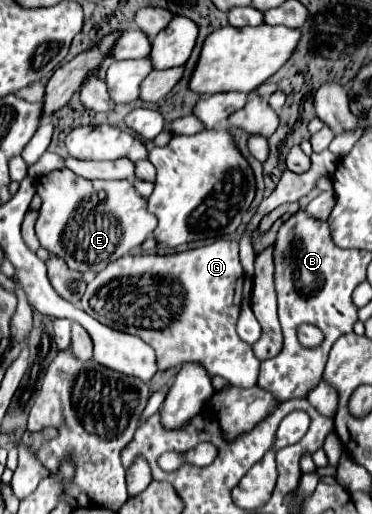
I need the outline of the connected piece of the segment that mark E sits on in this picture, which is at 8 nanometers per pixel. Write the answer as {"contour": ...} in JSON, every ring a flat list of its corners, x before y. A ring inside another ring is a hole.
{"contour":[[61,168,37,180,41,210,37,236,43,248,63,258,71,270,99,272,109,262,141,246,153,234,157,218,147,210,147,200,139,196,129,180,85,180,75,172],[71,222,71,256,63,248,63,236]]}

